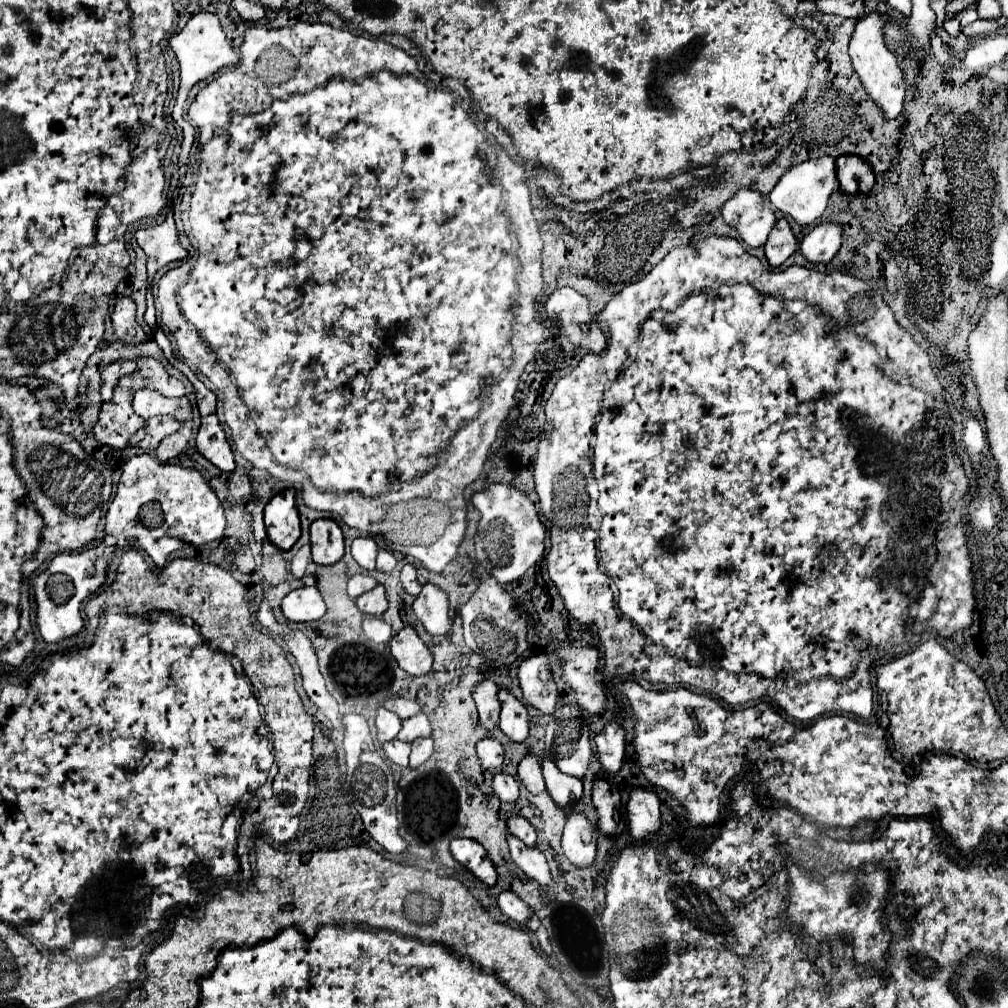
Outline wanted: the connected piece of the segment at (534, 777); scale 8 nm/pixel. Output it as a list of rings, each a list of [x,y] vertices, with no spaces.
[[[526,755],[520,761],[518,779],[528,789],[528,793],[532,793],[532,795],[538,795],[538,793],[542,793],[546,789],[542,769],[540,769],[540,761],[534,755]]]

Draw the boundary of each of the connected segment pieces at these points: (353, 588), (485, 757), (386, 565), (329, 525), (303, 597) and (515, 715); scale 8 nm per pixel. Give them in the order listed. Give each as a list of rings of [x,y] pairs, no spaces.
[[[354,575],[354,577],[350,577],[350,581],[348,581],[348,595],[352,597],[352,599],[356,599],[358,595],[362,595],[364,591],[370,591],[372,587],[376,587],[378,583],[376,583],[376,579],[372,579],[370,575]]]
[[[482,739],[478,745],[476,745],[476,753],[478,753],[478,759],[482,763],[482,767],[486,771],[490,771],[492,775],[498,771],[502,771],[502,757],[504,757],[504,749],[498,741],[494,739]]]
[[[380,549],[378,551],[378,565],[376,569],[378,571],[392,571],[396,567],[396,557],[392,553],[388,553],[386,549]]]
[[[318,519],[310,525],[312,559],[318,565],[334,565],[344,555],[344,537],[334,519]]]
[[[302,587],[290,591],[282,601],[282,613],[288,621],[318,621],[326,613],[326,605],[316,587]]]
[[[500,689],[498,699],[502,703],[498,727],[512,743],[526,741],[526,737],[528,737],[528,711],[526,711],[526,707],[504,689]]]

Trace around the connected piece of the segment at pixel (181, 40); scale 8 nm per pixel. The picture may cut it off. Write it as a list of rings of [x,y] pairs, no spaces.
[[[204,11],[198,13],[198,15],[194,15],[194,17],[186,23],[186,27],[184,27],[178,35],[174,35],[174,37],[170,39],[170,47],[172,47],[172,51],[176,53],[176,59],[178,59],[180,85],[182,85],[182,87],[180,86],[179,88],[176,104],[171,114],[172,118],[183,130],[182,150],[178,156],[177,164],[189,164],[189,152],[195,139],[195,131],[189,122],[185,121],[184,108],[186,100],[188,99],[188,92],[198,81],[206,79],[208,75],[216,73],[218,69],[234,65],[234,59],[238,61],[238,57],[236,57],[236,53],[232,51],[232,47],[228,45],[226,35],[224,35],[224,31],[222,31],[222,27],[220,27],[218,17],[212,15],[212,13],[204,13]]]

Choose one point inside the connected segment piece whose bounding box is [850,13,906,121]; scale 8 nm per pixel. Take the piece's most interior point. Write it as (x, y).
(876, 66)

